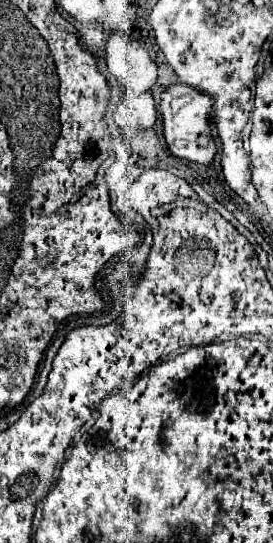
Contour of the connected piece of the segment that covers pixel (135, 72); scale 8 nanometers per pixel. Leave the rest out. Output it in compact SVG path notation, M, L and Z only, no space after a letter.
M111 33L107 41L107 67L119 83L135 93L151 93L157 81L157 63L145 49L133 49L121 33Z

